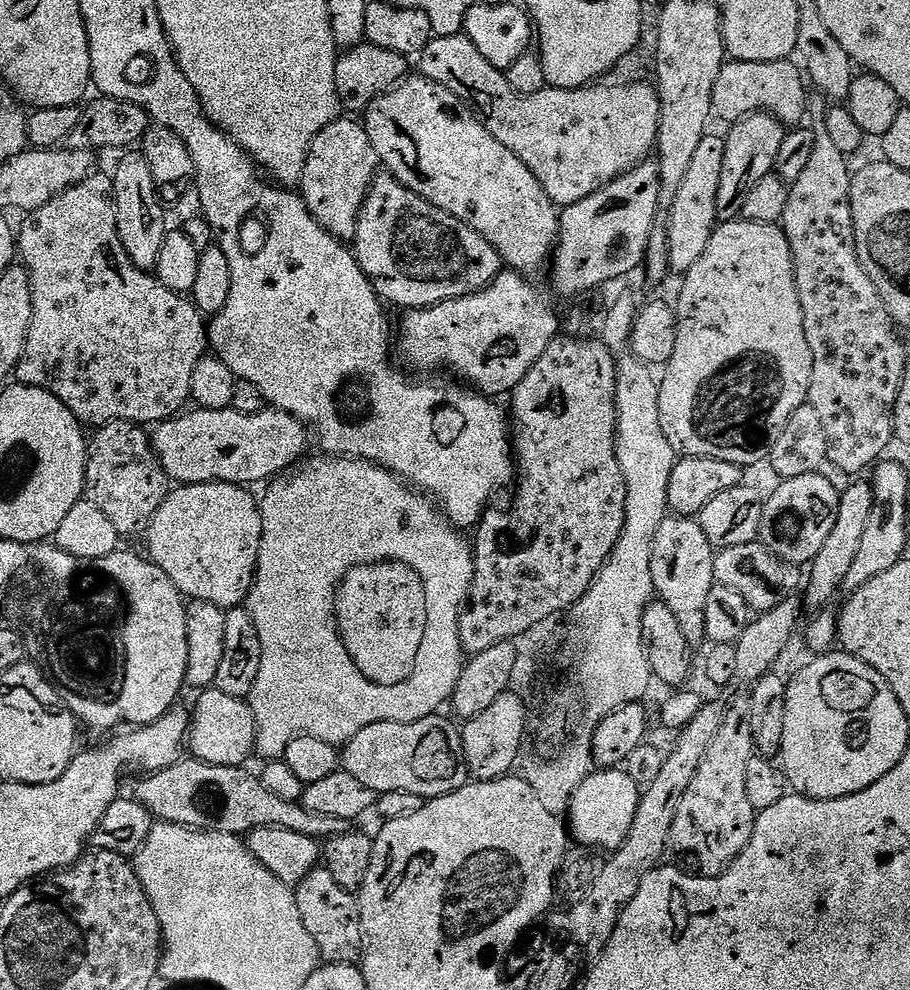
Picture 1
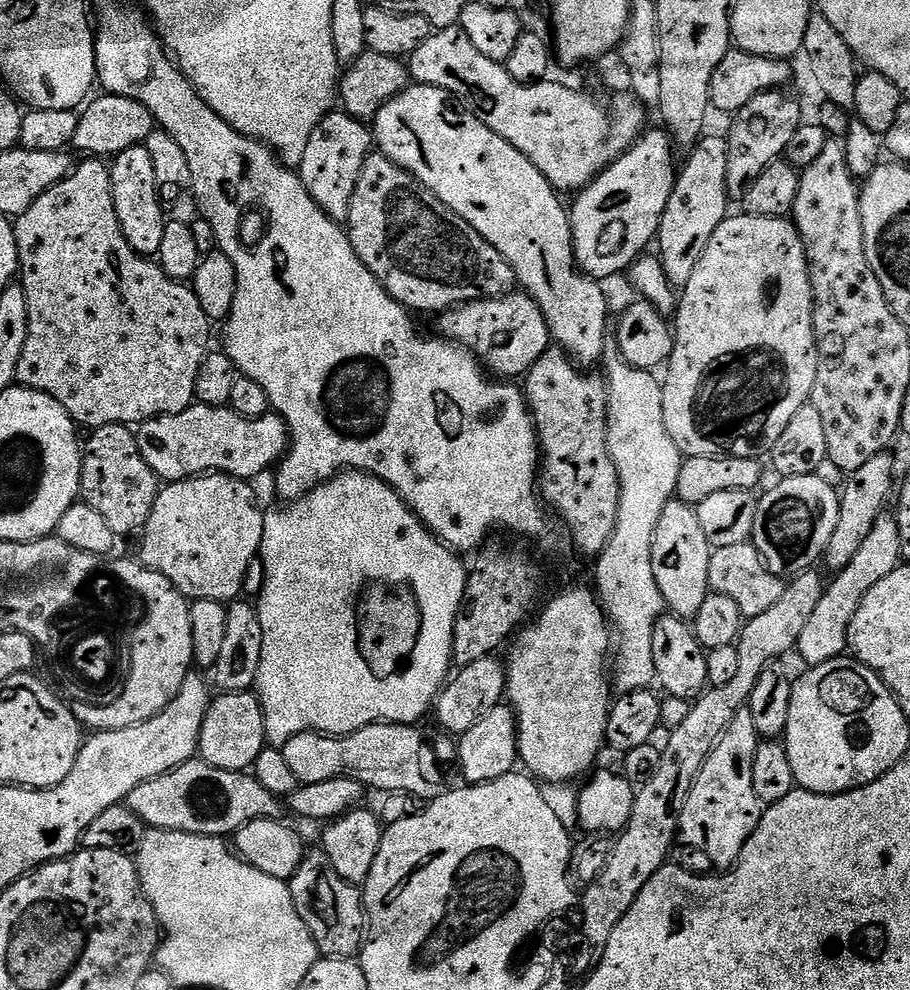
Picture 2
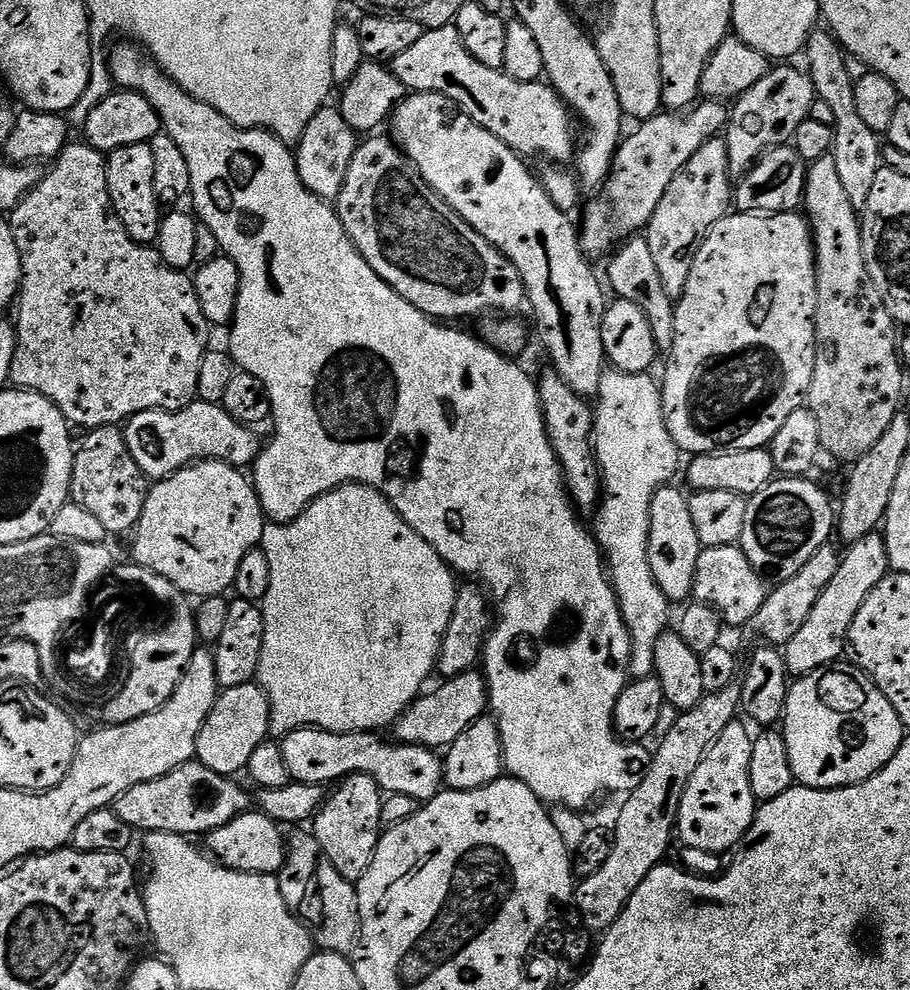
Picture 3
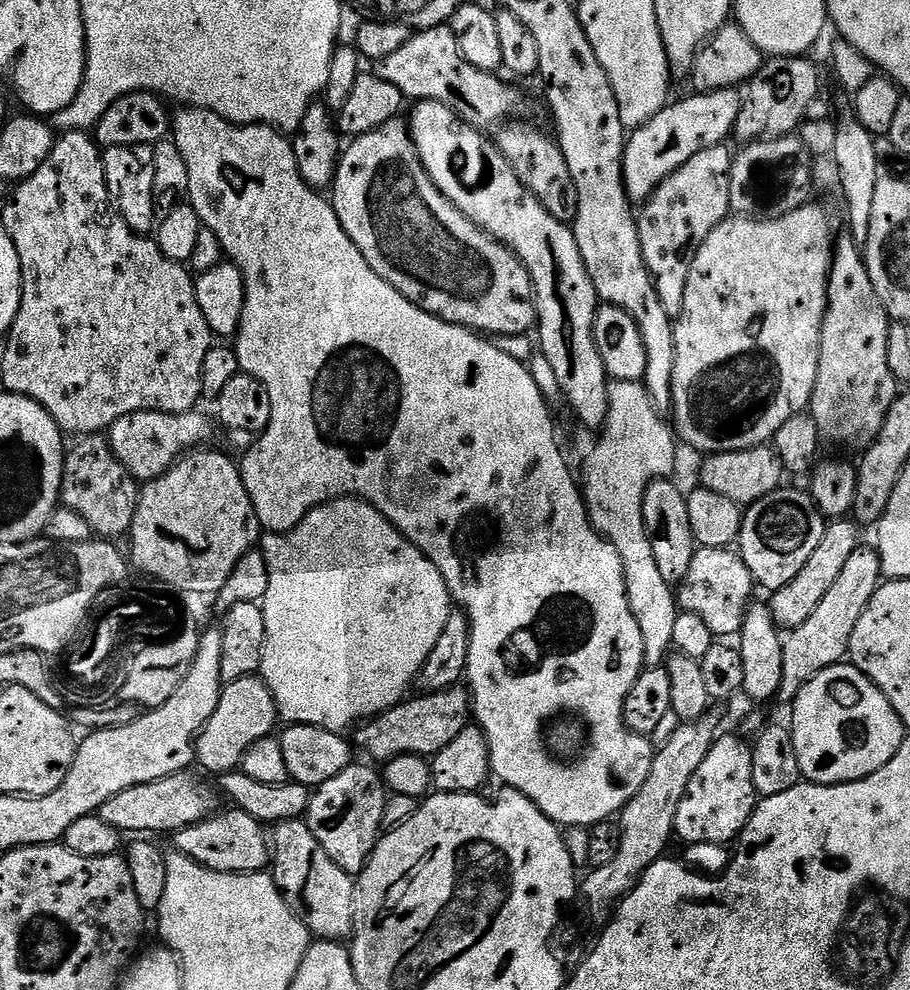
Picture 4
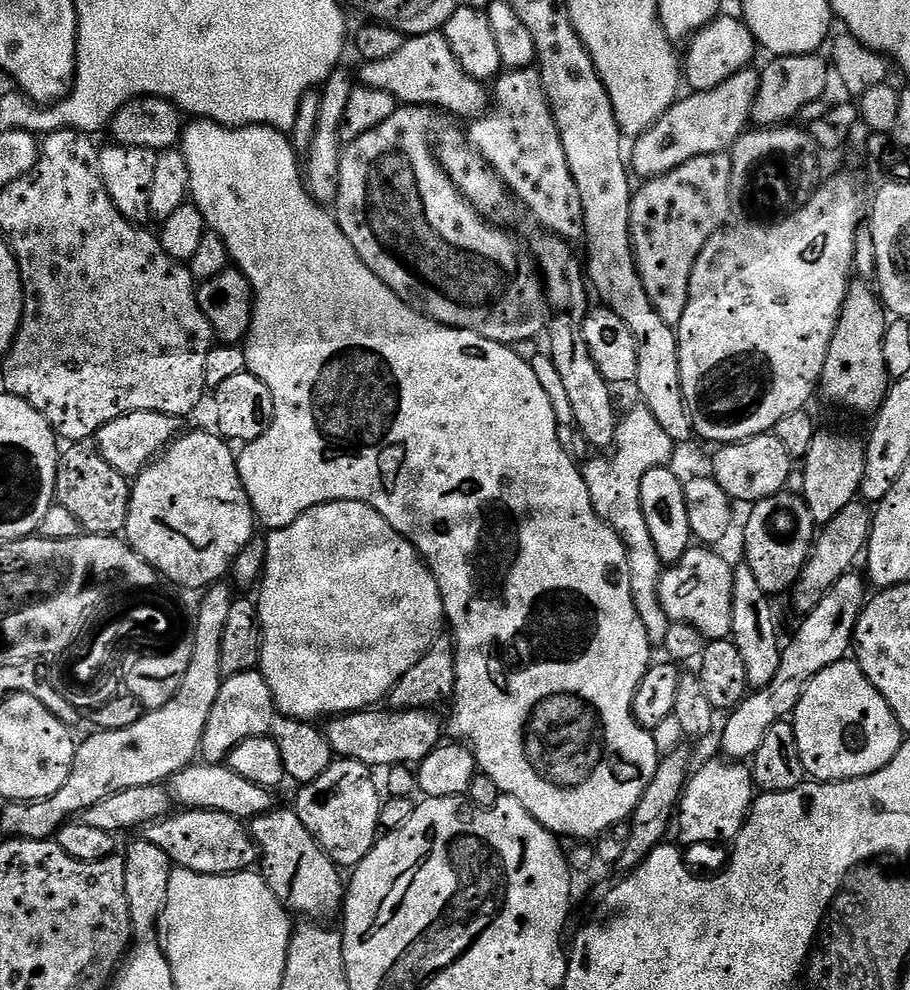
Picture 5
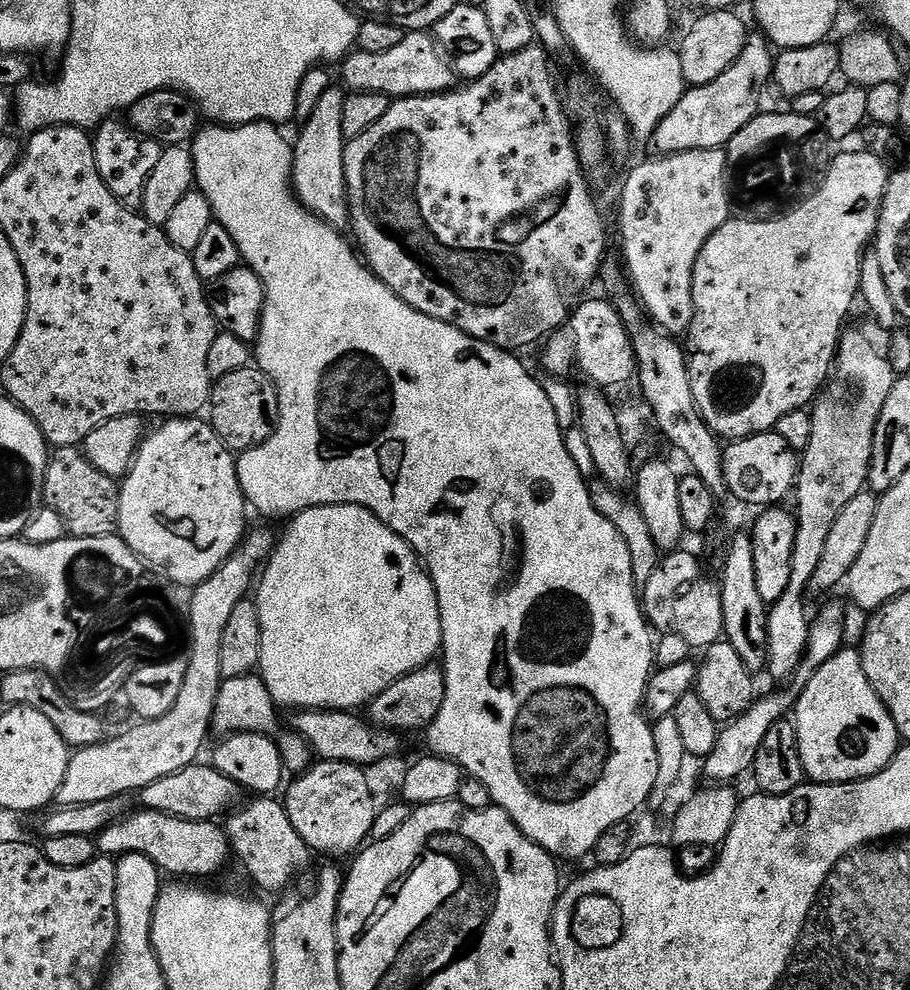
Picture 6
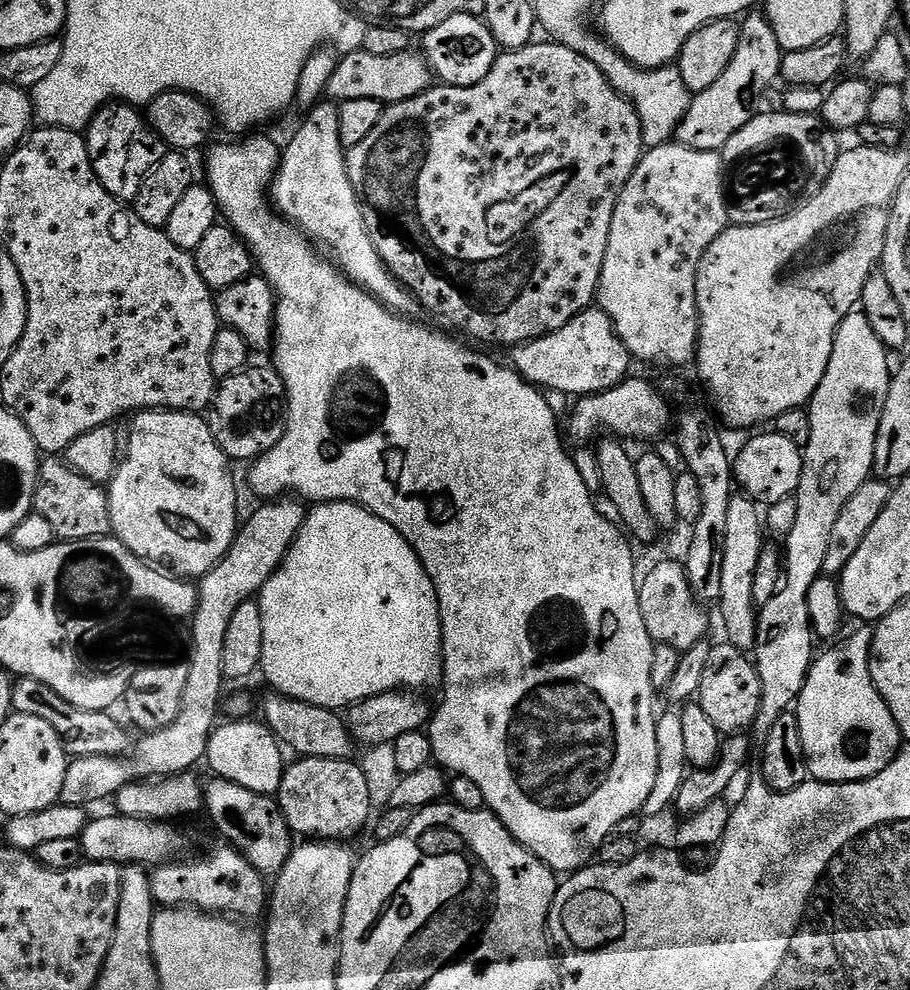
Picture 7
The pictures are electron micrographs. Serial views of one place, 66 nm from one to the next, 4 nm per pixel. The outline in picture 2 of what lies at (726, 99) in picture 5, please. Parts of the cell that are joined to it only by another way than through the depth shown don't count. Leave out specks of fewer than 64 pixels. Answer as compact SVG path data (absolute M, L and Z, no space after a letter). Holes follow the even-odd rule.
M645 131L637 140L613 162L604 169L595 180L589 182L586 188L575 193L573 204L570 204L570 219L572 221L572 255L577 268L586 276L597 282L604 282L607 276L627 273L628 269L649 251L648 243L655 241L656 233L660 231L662 214L666 210L666 202L670 202L670 194L676 185L678 160L672 157L674 145L667 131Z

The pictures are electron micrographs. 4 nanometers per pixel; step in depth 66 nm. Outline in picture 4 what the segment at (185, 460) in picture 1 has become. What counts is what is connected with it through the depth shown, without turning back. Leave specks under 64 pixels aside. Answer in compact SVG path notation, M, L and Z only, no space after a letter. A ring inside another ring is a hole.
M200 410L191 412L135 412L118 418L110 429L114 454L138 482L155 480L167 472L189 450L199 449L212 436L211 415L203 416Z

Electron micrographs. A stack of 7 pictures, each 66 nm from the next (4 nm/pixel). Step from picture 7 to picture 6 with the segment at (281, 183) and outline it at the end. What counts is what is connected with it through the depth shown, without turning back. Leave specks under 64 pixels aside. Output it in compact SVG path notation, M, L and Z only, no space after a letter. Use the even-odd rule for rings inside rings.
M333 86L322 94L314 114L303 121L300 137L294 140L292 153L292 186L296 199L314 216L333 226L348 220L348 187L344 177L344 146L342 134L342 110L346 92L343 87Z

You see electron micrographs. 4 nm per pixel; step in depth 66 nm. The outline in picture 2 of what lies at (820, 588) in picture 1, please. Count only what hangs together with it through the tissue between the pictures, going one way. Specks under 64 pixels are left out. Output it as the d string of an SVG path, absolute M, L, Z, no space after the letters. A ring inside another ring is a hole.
M881 454L871 458L864 466L854 470L845 480L844 488L839 489L840 505L838 506L838 526L834 526L834 534L830 534L830 542L826 546L822 557L822 564L829 568L829 573L841 572L854 554L862 547L862 542L874 530L874 522L878 522L880 516L885 515L890 497L894 492L894 480L892 484L892 460L888 454ZM892 492L892 493L891 493ZM888 495L889 500L888 500Z

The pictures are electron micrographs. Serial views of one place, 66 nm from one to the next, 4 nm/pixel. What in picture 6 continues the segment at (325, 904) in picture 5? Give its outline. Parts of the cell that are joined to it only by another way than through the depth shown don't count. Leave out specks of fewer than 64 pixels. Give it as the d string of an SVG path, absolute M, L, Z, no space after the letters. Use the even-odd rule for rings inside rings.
M252 798L245 808L237 807L237 812L227 817L226 831L233 853L238 860L240 856L253 882L268 892L280 892L314 859L314 853L290 822L283 803L272 799L276 798Z

